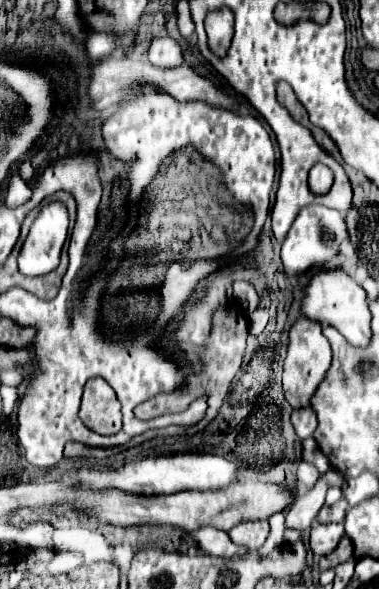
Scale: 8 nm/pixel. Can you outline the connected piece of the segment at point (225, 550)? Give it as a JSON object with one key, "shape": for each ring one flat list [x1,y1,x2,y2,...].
{"shape":[[199,528,197,532,193,532,197,546,207,552,207,554,215,554,215,556,223,556,223,558,231,558,231,556,243,556,249,554,249,548,241,548,237,544,231,542,231,538,227,536,227,532,217,530,217,528]]}

